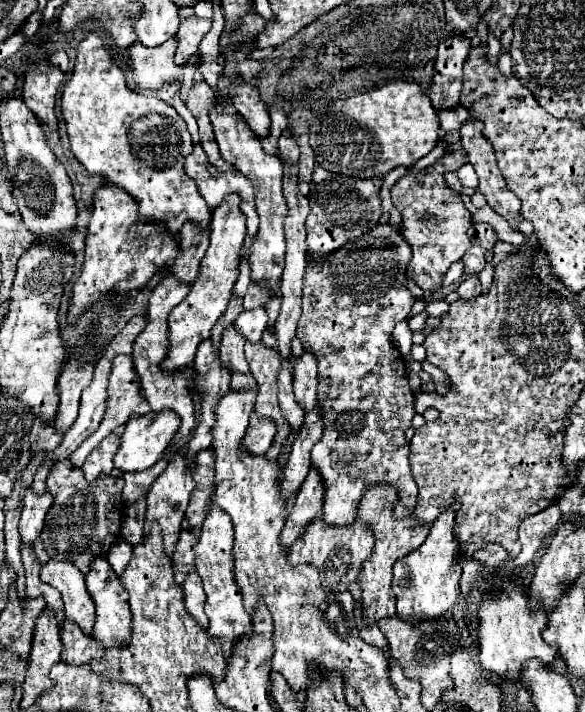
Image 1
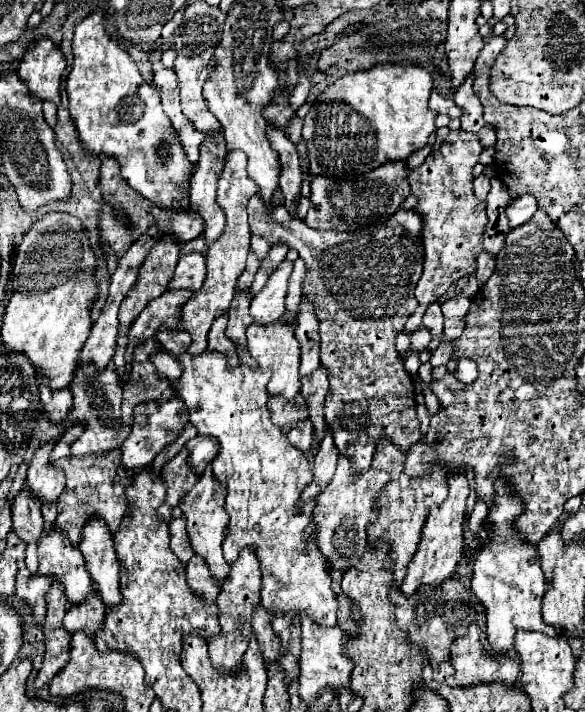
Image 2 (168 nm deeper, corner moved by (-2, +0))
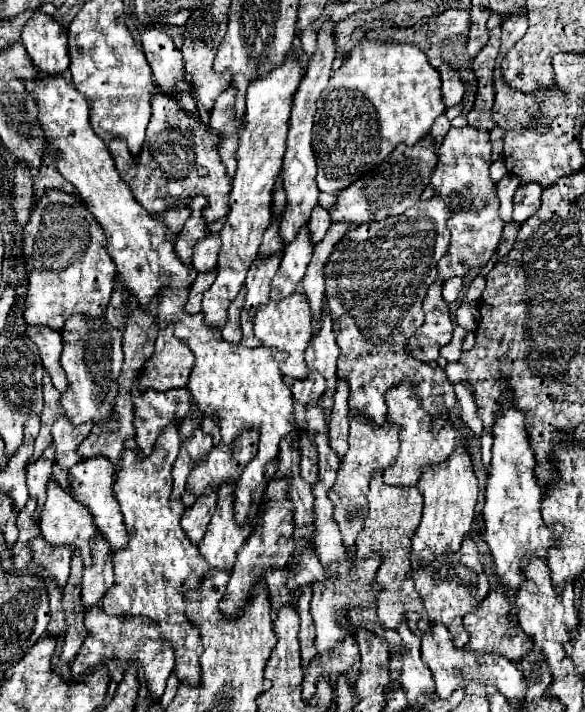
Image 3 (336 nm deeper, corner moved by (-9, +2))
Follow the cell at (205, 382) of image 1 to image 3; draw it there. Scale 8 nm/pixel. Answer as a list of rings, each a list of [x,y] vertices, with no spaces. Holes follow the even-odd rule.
[[[245,288],[237,294],[237,298],[233,300],[231,308],[229,308],[229,320],[223,326],[223,338],[227,342],[241,342],[241,326],[239,326],[239,312],[243,308],[243,298],[245,298]]]

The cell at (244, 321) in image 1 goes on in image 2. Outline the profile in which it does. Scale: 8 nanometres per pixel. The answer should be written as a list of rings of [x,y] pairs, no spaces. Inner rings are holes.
[[[284,260],[266,282],[264,290],[252,298],[250,316],[256,324],[272,324],[284,316],[284,298],[288,290],[288,276],[292,272],[292,262]]]

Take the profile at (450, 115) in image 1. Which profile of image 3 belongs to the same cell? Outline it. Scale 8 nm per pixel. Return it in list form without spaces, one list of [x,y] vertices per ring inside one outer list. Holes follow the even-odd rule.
[[[441,64],[437,70],[439,70],[441,82],[443,82],[443,86],[441,86],[443,102],[445,102],[447,108],[449,108],[449,106],[455,106],[455,104],[461,102],[461,98],[463,98],[463,92],[465,92],[465,90],[463,90],[463,82],[461,82],[457,70],[451,68],[449,64]]]

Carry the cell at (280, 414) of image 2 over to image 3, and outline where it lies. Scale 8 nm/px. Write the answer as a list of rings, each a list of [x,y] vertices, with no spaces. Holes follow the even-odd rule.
[[[311,370],[305,380],[285,378],[285,382],[289,384],[295,400],[301,404],[315,404],[325,392],[325,378],[319,376],[319,372],[315,370]]]

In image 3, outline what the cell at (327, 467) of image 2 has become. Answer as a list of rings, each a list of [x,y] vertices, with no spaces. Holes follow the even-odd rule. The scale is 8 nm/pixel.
[[[337,380],[337,392],[333,396],[333,410],[329,416],[329,442],[331,442],[331,448],[339,454],[339,458],[343,456],[343,452],[347,452],[347,436],[349,436],[347,398],[349,398],[347,382]]]

